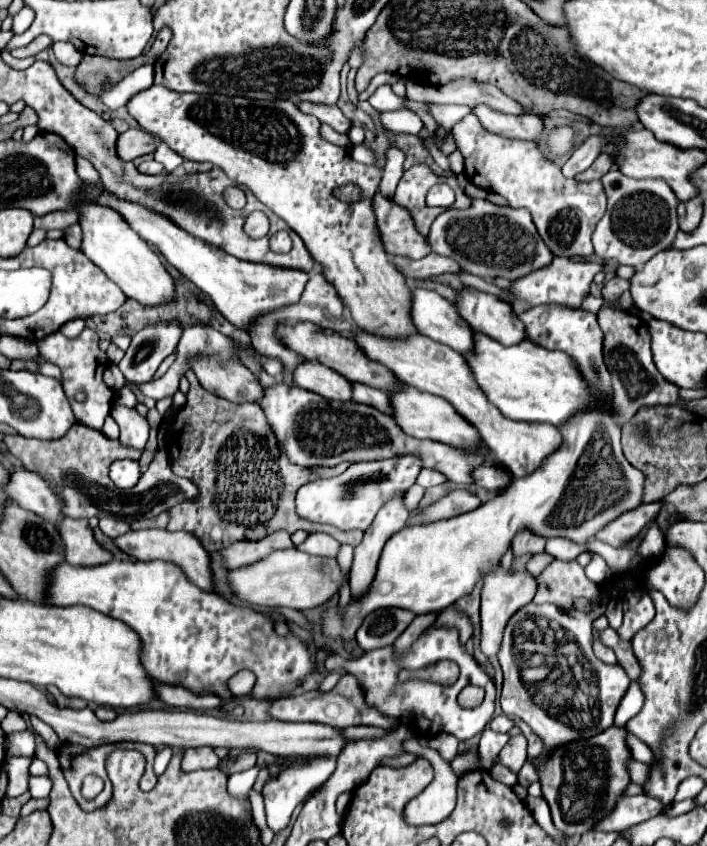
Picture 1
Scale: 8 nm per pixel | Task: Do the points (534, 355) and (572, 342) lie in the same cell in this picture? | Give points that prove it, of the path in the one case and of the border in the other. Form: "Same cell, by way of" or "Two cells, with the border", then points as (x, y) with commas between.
Two cells, with the border (527, 338), (532, 343), (541, 345), (544, 349), (563, 351), (566, 355), (569, 355), (586, 380)

